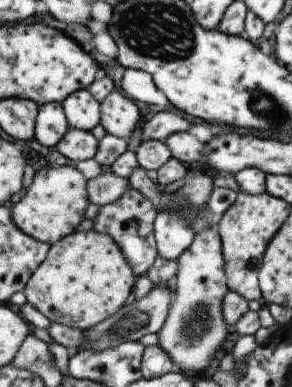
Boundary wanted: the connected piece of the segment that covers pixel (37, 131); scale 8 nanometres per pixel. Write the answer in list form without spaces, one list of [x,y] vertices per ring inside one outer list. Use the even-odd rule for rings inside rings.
[[[61,103],[38,105],[34,120],[34,138],[46,147],[54,147],[68,129]]]

